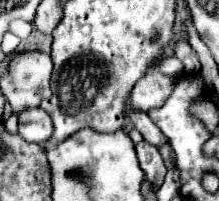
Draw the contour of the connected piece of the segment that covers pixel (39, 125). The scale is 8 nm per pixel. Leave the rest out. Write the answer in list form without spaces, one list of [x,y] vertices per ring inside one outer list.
[[[41,107],[25,109],[19,113],[19,135],[27,141],[43,145],[53,135],[53,125],[49,115]]]

